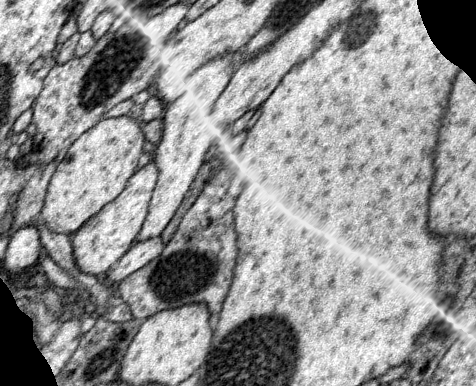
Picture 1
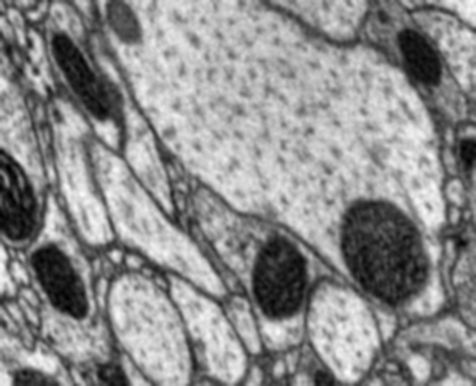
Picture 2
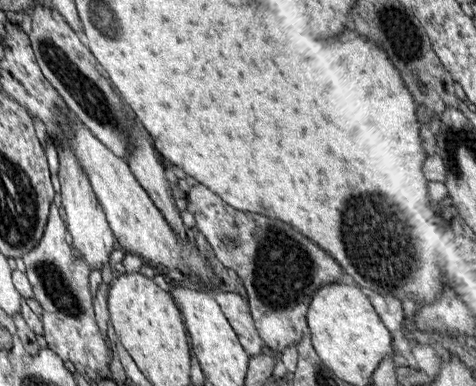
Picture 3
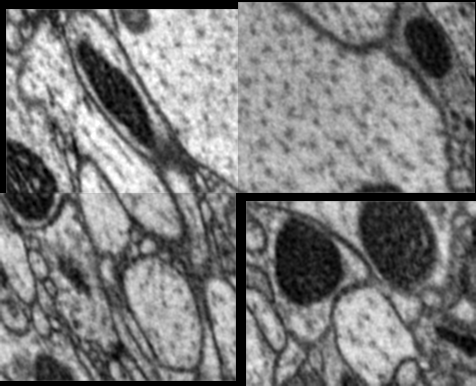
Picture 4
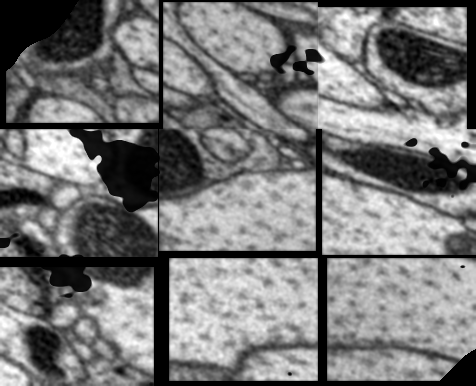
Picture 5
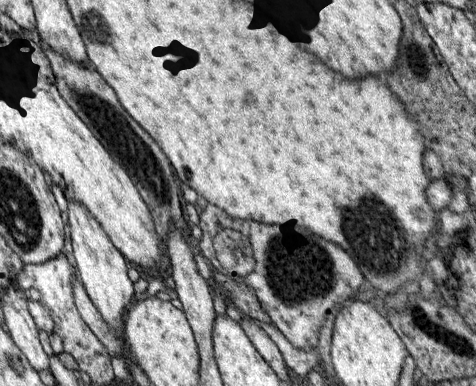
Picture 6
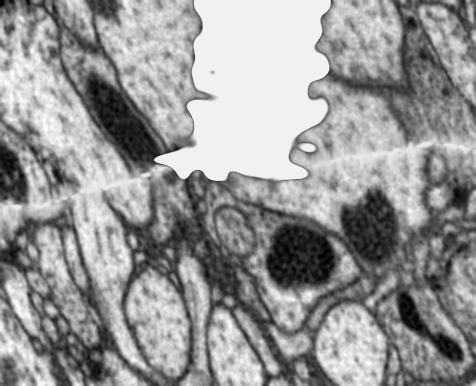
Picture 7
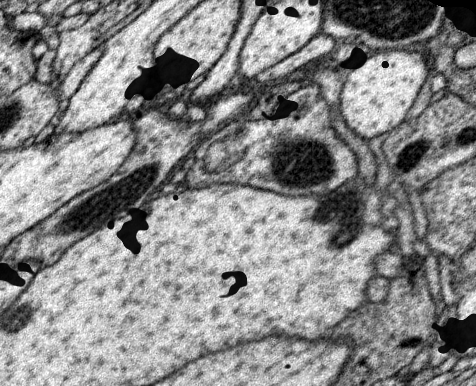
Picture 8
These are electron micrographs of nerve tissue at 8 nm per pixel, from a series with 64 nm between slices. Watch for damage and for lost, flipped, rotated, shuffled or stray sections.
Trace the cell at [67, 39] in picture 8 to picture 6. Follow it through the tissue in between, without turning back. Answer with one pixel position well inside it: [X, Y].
[55, 279]

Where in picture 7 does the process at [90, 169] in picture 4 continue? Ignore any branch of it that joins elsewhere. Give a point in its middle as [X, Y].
[100, 233]

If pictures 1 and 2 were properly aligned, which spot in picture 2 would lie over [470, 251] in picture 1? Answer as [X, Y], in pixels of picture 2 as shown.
[377, 6]

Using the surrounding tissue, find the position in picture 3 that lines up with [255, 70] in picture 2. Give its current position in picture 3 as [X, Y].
[253, 73]

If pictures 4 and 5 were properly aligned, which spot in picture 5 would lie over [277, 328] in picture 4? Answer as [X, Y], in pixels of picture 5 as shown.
[148, 87]

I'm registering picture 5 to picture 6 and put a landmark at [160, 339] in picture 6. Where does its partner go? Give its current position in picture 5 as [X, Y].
[240, 36]

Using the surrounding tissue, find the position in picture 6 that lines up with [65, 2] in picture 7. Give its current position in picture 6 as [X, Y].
[49, 29]

